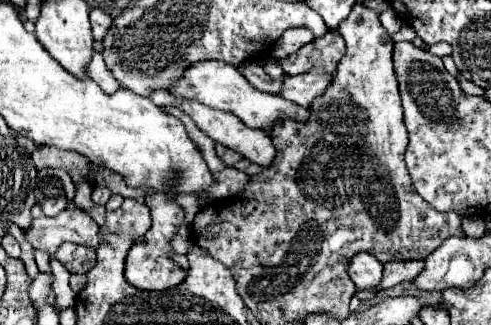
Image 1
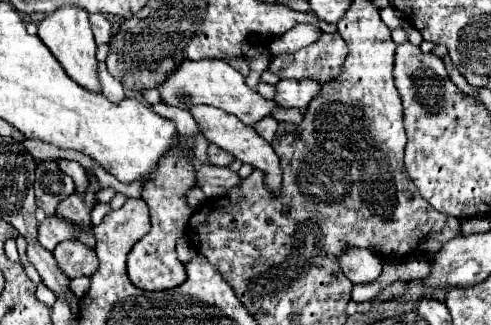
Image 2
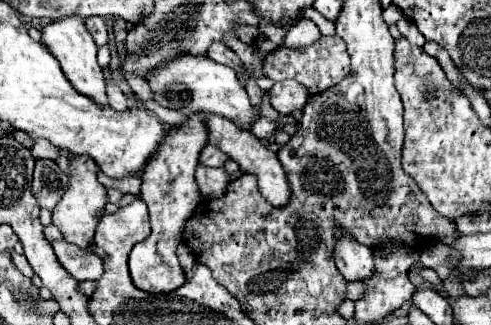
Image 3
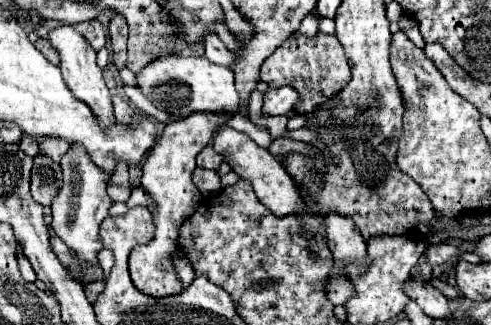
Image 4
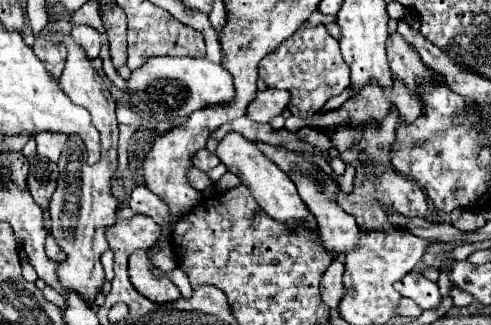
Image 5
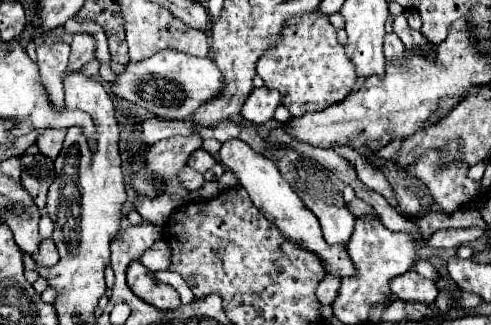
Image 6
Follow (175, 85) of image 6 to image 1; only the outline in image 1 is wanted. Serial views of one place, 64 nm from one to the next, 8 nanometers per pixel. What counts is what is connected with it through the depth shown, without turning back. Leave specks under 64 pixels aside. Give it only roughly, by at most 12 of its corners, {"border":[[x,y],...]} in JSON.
{"border":[[192,64],[170,92],[266,130],[308,108],[256,90],[232,64]]}

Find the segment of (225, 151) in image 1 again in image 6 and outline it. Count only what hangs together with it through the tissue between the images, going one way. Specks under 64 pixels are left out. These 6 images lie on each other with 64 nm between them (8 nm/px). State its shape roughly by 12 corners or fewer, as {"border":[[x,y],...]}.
{"border":[[196,150],[188,166],[206,172],[216,164],[216,158],[206,150]]}

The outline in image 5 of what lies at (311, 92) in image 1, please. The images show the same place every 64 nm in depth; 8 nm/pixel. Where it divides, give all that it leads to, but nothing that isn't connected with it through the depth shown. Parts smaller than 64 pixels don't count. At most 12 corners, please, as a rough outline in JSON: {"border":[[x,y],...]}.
{"border":[[288,90],[258,92],[246,116],[270,122],[290,104]]}

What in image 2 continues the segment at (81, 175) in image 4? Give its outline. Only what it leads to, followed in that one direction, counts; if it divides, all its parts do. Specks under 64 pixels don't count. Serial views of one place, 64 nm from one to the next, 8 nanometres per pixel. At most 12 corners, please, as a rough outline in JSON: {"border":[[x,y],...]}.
{"border":[[90,178],[86,198],[76,192],[60,204],[58,216],[90,224],[98,182]]}

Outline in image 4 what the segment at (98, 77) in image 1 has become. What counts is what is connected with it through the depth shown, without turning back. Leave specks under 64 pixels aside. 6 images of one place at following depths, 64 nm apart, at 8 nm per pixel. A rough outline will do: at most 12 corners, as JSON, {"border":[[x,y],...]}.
{"border":[[112,96],[114,114],[128,122],[134,110],[120,96]]}

